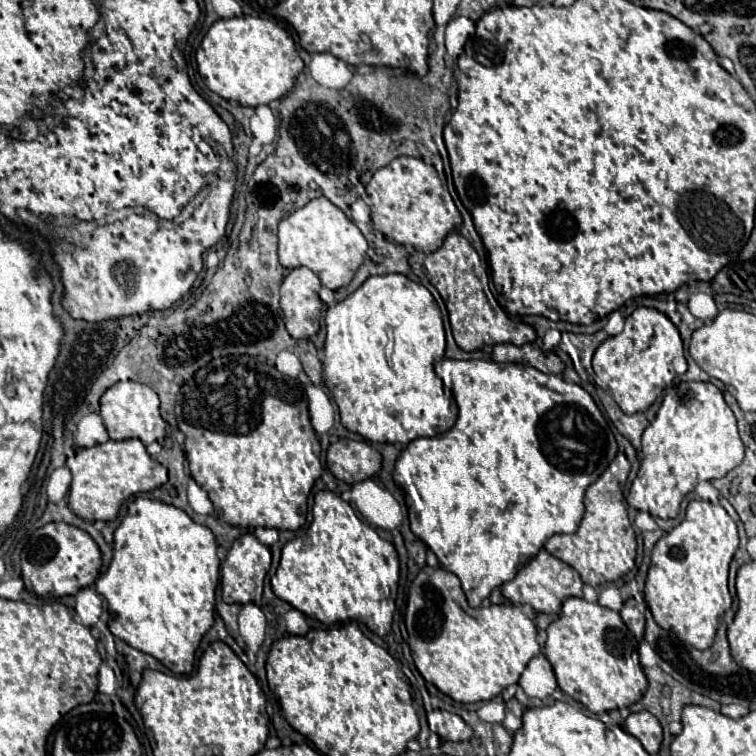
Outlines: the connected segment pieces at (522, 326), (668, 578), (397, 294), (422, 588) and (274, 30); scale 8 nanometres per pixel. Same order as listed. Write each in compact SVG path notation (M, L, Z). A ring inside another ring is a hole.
M449 233L443 245L433 253L415 251L409 257L409 265L415 275L427 277L443 297L449 311L453 337L463 351L475 351L483 345L497 345L497 343L525 345L535 341L537 337L535 329L527 323L511 321L498 304L489 288L490 277L486 267L482 264L477 251L461 233Z
M691 501L685 519L655 543L651 555L653 565L645 581L645 601L655 623L695 649L709 649L721 615L733 602L728 574L737 547L737 525L729 513L709 501Z
M375 275L369 277L353 295L345 301L327 309L325 315L327 325L327 339L325 339L325 361L323 361L323 381L329 387L341 415L343 427L353 433L359 433L367 441L375 443L411 443L419 437L435 437L453 427L457 421L457 409L451 399L445 397L443 381L435 375L435 363L443 359L445 353L445 331L441 321L439 305L435 303L433 295L419 283L407 279L405 275ZM385 315L415 315L417 331L415 339L421 347L415 345L415 365L413 365L413 379L403 381L397 373L389 367L385 359L385 345L387 345L387 321Z
M425 565L409 587L405 625L409 635L409 647L413 653L413 661L423 675L425 681L433 683L445 695L459 703L477 703L491 701L505 687L515 685L527 667L527 663L541 653L537 643L537 627L517 605L489 605L473 609L469 607L465 593L461 589L461 581L457 575L443 567Z
M241 15L233 19L219 19L211 25L207 35L203 37L199 49L197 49L197 69L201 77L205 79L207 87L221 95L223 99L237 101L241 105L249 107L259 107L259 105L269 105L271 101L277 101L285 97L297 79L297 75L303 71L303 61L295 51L295 43L291 35L270 17L254 17L251 15Z

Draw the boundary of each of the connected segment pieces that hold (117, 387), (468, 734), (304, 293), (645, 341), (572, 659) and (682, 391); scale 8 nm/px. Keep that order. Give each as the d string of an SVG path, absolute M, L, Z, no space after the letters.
M119 381L109 387L101 397L101 417L107 427L107 433L115 441L123 439L141 439L145 445L165 439L165 421L159 415L159 397L157 393L137 381Z
M437 711L433 721L429 721L429 727L447 741L469 741L473 737L471 727L459 715L449 711Z
M297 267L281 283L281 309L284 323L293 339L309 339L319 331L321 281L307 269Z
M637 307L627 319L625 329L603 341L593 355L597 383L615 399L627 415L647 411L675 375L687 371L683 341L669 317L657 309Z
M579 597L565 599L559 619L547 627L545 657L555 671L559 689L591 713L625 709L647 691L647 677L637 655L637 639L617 611L599 603L589 603Z
M679 383L673 391L665 395L655 421L643 433L643 461L629 491L629 505L639 511L647 511L653 517L673 519L679 513L683 497L693 491L699 481L713 481L725 477L743 461L743 449L745 447L737 433L735 415L725 403L723 393L713 383Z

